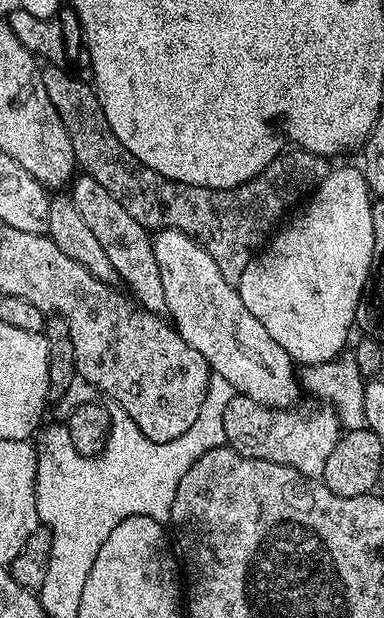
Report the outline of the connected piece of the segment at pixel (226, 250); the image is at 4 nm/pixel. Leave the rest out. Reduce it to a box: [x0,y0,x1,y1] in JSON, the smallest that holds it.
[42,64,330,285]

